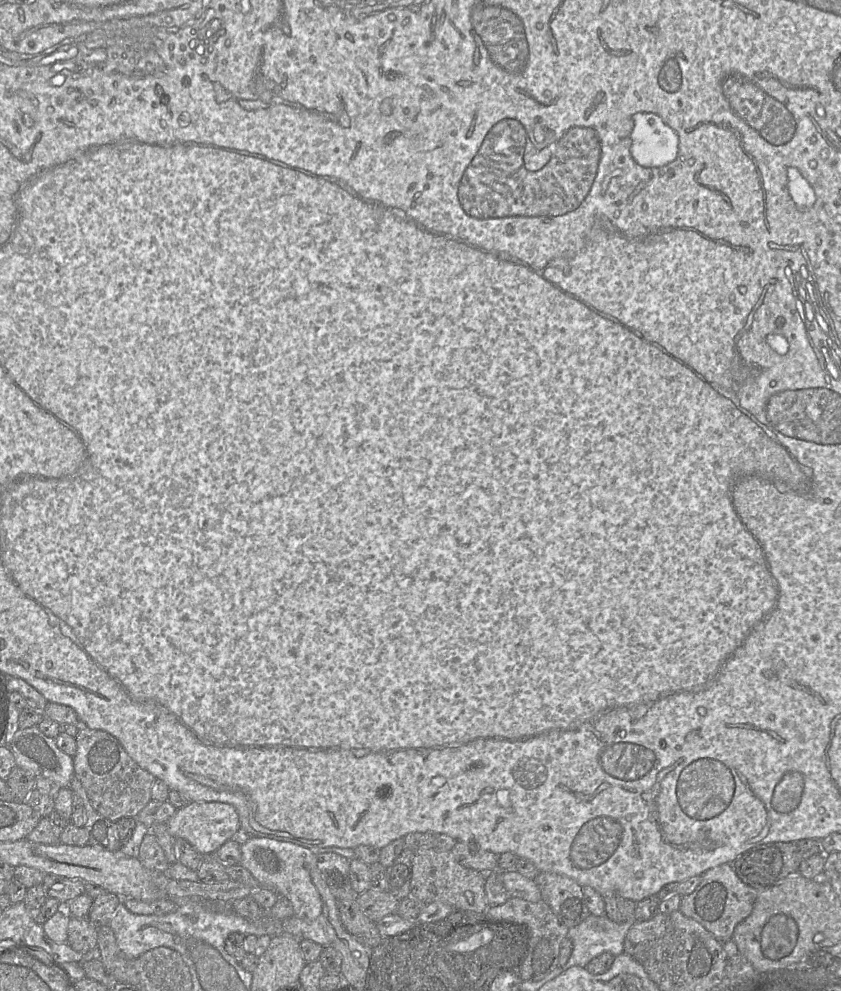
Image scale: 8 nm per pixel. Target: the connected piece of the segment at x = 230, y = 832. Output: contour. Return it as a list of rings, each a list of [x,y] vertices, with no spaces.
[[[189,802],[176,810],[166,824],[172,836],[185,839],[201,855],[213,854],[226,841],[234,839],[241,829],[236,809],[223,802]]]

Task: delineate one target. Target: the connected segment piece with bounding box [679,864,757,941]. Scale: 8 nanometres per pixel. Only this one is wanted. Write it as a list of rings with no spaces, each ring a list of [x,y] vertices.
[[[730,864],[713,867],[701,877],[702,880],[694,891],[682,896],[679,910],[702,924],[718,940],[727,941],[732,938],[736,925],[751,914],[757,891],[744,883]]]

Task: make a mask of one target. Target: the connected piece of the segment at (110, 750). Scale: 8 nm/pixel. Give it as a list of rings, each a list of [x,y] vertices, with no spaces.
[[[79,725],[75,737],[77,749],[73,757],[74,776],[86,790],[93,808],[105,819],[116,822],[121,818],[135,818],[137,814],[152,800],[151,788],[156,778],[142,769],[125,751],[120,742],[111,734]]]

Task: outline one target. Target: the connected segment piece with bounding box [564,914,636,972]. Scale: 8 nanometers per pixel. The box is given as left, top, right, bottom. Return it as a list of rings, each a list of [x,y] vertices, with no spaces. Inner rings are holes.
[[[590,914],[568,932],[567,937],[573,943],[573,952],[564,965],[564,972],[573,966],[586,968],[592,959],[605,952],[615,957],[624,953],[625,937],[635,923],[634,915],[624,923],[616,923],[607,916]]]

